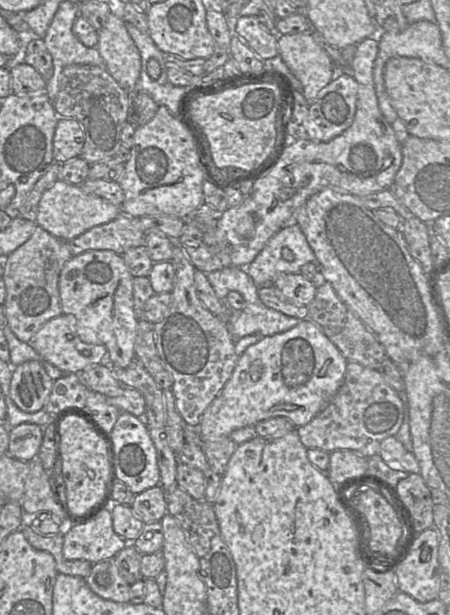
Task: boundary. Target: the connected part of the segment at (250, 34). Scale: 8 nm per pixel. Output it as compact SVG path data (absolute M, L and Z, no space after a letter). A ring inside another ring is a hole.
M239 16L235 26L236 34L263 60L275 58L279 55L278 36L282 34L271 33L264 27L256 16Z

